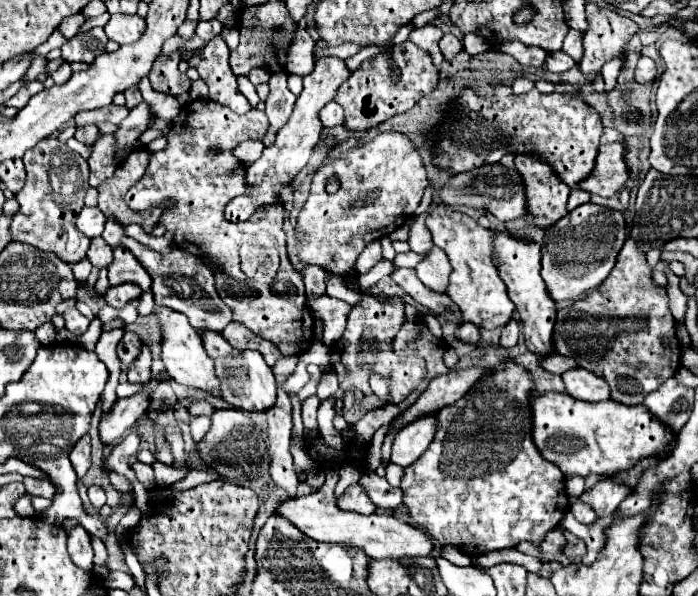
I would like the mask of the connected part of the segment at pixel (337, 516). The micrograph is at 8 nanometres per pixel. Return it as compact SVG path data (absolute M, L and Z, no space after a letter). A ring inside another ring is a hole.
M325 467L325 475L327 475L327 481L319 491L307 497L283 501L275 509L275 513L285 515L293 525L297 525L301 531L305 531L305 535L309 535L315 541L357 545L371 559L403 559L403 557L429 557L431 555L433 541L425 531L393 515L377 515L377 513L361 515L361 513L339 509L335 505L335 495L333 495L335 485L339 481L339 467Z

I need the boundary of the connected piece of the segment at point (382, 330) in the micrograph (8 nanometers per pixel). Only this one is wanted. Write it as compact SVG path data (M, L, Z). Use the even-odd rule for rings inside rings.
M365 293L361 305L353 307L347 319L347 329L343 337L331 345L331 369L339 377L339 387L343 389L343 403L347 411L361 411L367 407L383 407L383 405L399 405L409 393L425 379L425 361L421 357L397 357L393 355L391 341L405 323L403 317L403 299L389 297L387 303L379 303L375 295ZM377 373L381 377L389 377L389 397L379 399L369 389L369 375ZM355 391L363 391L363 399L355 399Z

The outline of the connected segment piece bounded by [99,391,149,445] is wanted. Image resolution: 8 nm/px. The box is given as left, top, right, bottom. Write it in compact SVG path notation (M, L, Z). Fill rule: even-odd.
M145 391L129 397L117 399L115 405L107 411L107 415L99 423L99 439L103 445L115 443L123 433L137 423L137 419L147 411L147 395Z

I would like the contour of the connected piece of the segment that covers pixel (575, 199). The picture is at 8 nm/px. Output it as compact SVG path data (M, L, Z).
M573 189L573 191L571 191L571 195L569 195L569 203L567 203L567 209L569 209L569 211L573 211L575 207L579 207L579 205L583 205L583 203L589 203L589 199L591 199L591 195L589 195L587 191L581 191L581 189Z

